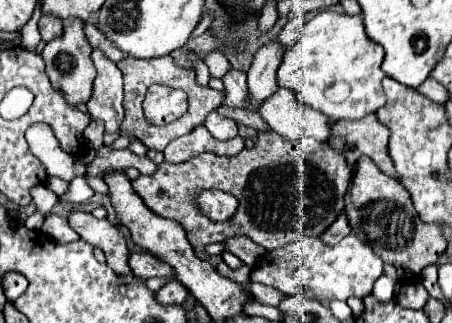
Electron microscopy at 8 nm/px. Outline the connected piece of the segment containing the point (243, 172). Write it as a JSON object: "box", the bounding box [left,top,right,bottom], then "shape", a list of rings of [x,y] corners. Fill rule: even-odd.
{"box":[133,132,351,250],"shape":[[[263,132],[263,134],[259,134],[259,140],[255,142],[255,146],[251,150],[241,150],[233,158],[221,158],[211,152],[205,152],[205,154],[195,156],[189,162],[181,162],[181,164],[161,162],[157,166],[155,174],[139,176],[137,180],[133,180],[133,190],[143,198],[143,202],[155,214],[177,220],[185,228],[187,240],[193,244],[193,248],[201,248],[211,242],[221,242],[235,234],[245,234],[253,242],[263,246],[265,250],[275,250],[301,236],[319,236],[335,222],[337,214],[343,212],[343,206],[345,206],[343,194],[349,186],[351,170],[349,170],[345,158],[341,156],[341,152],[339,152],[339,156],[335,152],[337,150],[327,148],[327,146],[323,146],[323,150],[321,150],[321,142],[311,140],[311,138],[289,140],[275,132]],[[203,190],[223,190],[223,192],[237,196],[239,206],[237,206],[235,216],[217,224],[215,220],[209,220],[205,214],[201,214],[201,210],[197,208],[197,196]]]}

